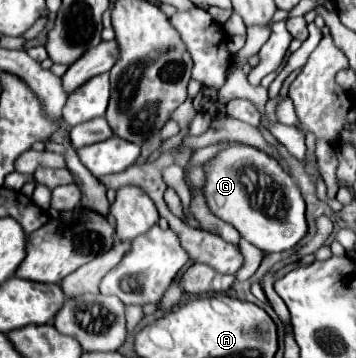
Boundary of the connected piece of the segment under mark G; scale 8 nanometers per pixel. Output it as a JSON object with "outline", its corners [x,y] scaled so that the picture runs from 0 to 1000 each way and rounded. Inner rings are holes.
{"outline":[[[649,397],[632,419],[570,458],[570,547],[598,603],[671,642],[677,665],[739,704],[823,693],[862,654],[857,564],[812,480],[750,425]]]}

